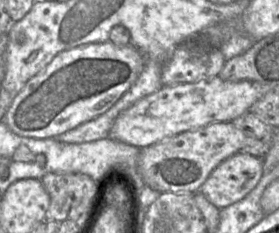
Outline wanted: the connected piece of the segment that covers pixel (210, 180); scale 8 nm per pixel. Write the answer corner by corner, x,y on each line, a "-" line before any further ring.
237,152
213,169
198,192
221,209
243,199
263,174
263,158

